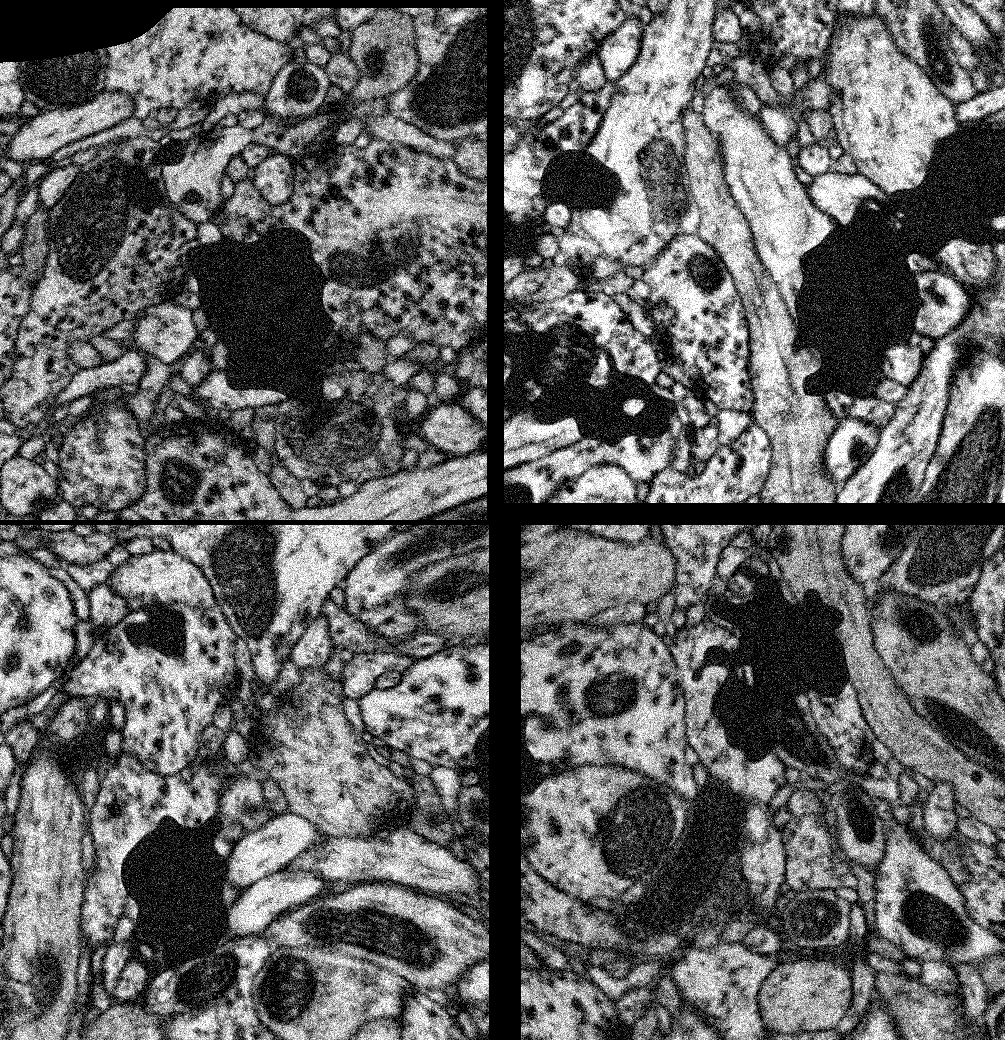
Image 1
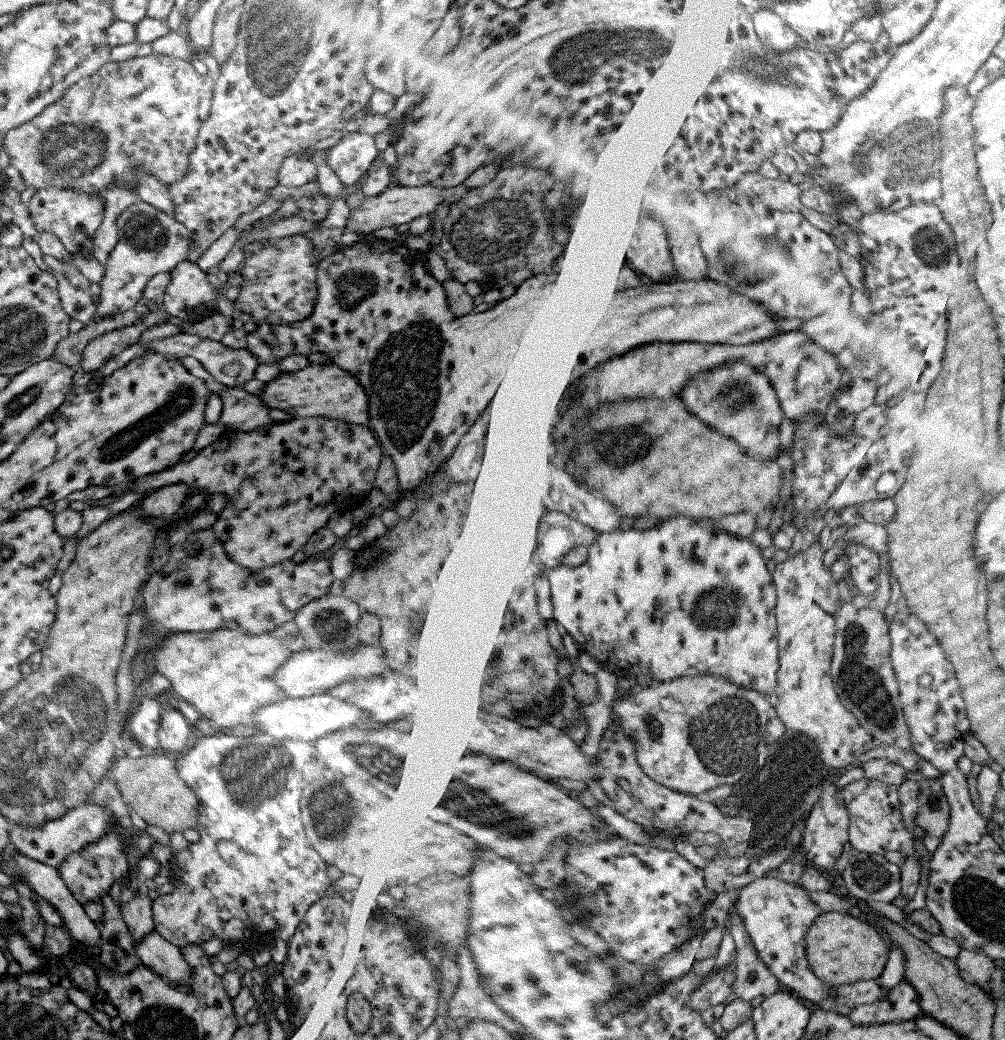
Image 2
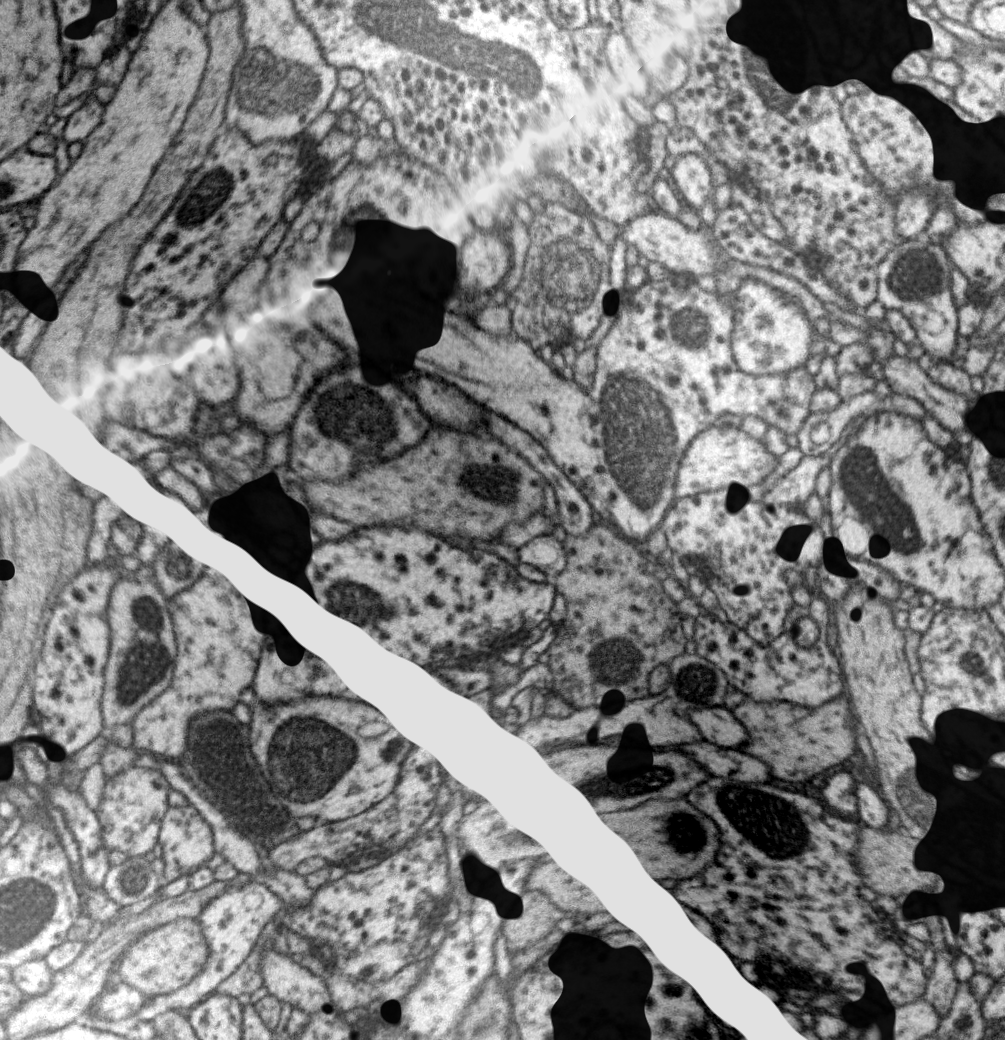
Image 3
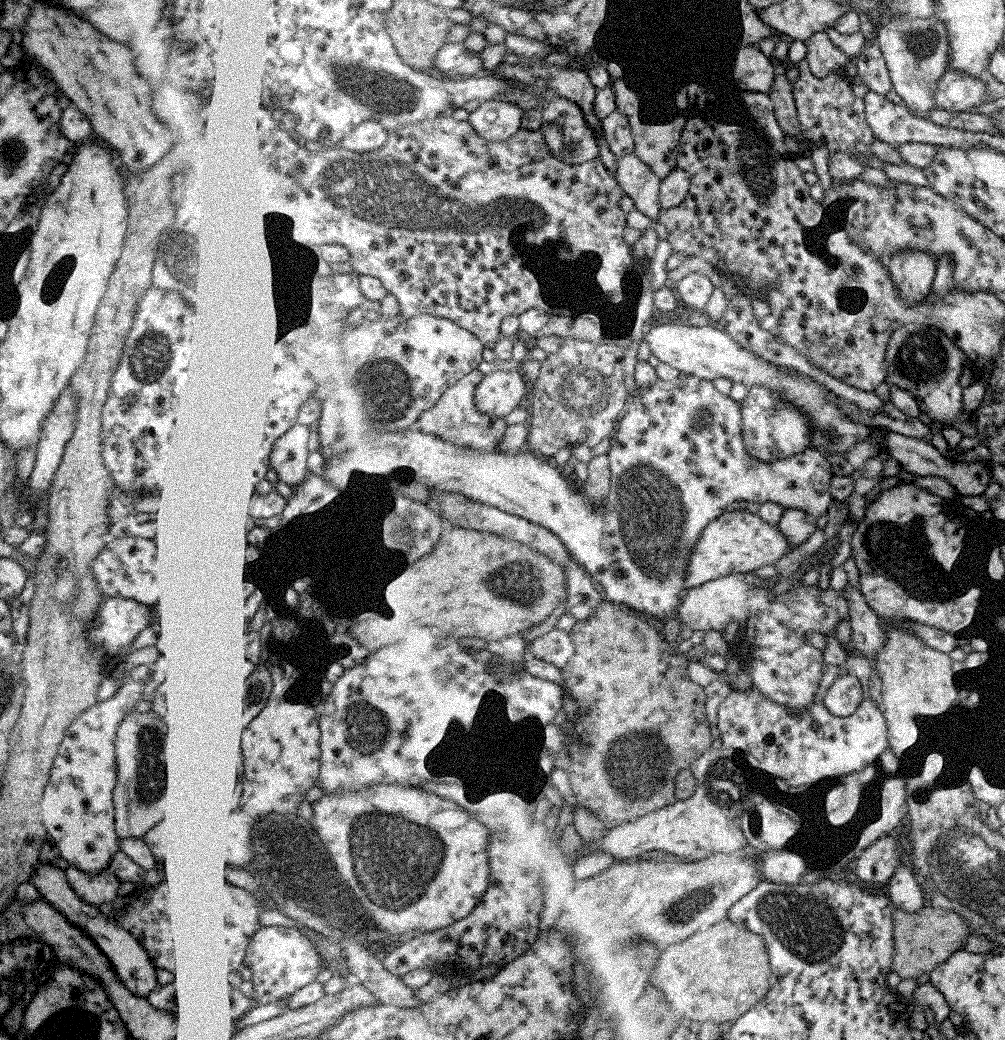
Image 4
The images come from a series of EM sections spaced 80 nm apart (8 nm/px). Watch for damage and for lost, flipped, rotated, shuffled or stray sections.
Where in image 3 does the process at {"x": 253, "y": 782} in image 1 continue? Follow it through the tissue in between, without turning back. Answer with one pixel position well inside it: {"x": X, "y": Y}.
{"x": 657, "y": 722}

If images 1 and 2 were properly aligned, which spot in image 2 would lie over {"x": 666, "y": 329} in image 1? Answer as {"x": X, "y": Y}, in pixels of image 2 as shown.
{"x": 873, "y": 288}

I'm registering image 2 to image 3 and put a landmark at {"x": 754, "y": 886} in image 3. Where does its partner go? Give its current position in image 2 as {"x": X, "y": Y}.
{"x": 274, "y": 857}

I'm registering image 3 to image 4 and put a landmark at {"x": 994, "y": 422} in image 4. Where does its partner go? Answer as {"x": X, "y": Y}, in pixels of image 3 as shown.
{"x": 984, "y": 346}

